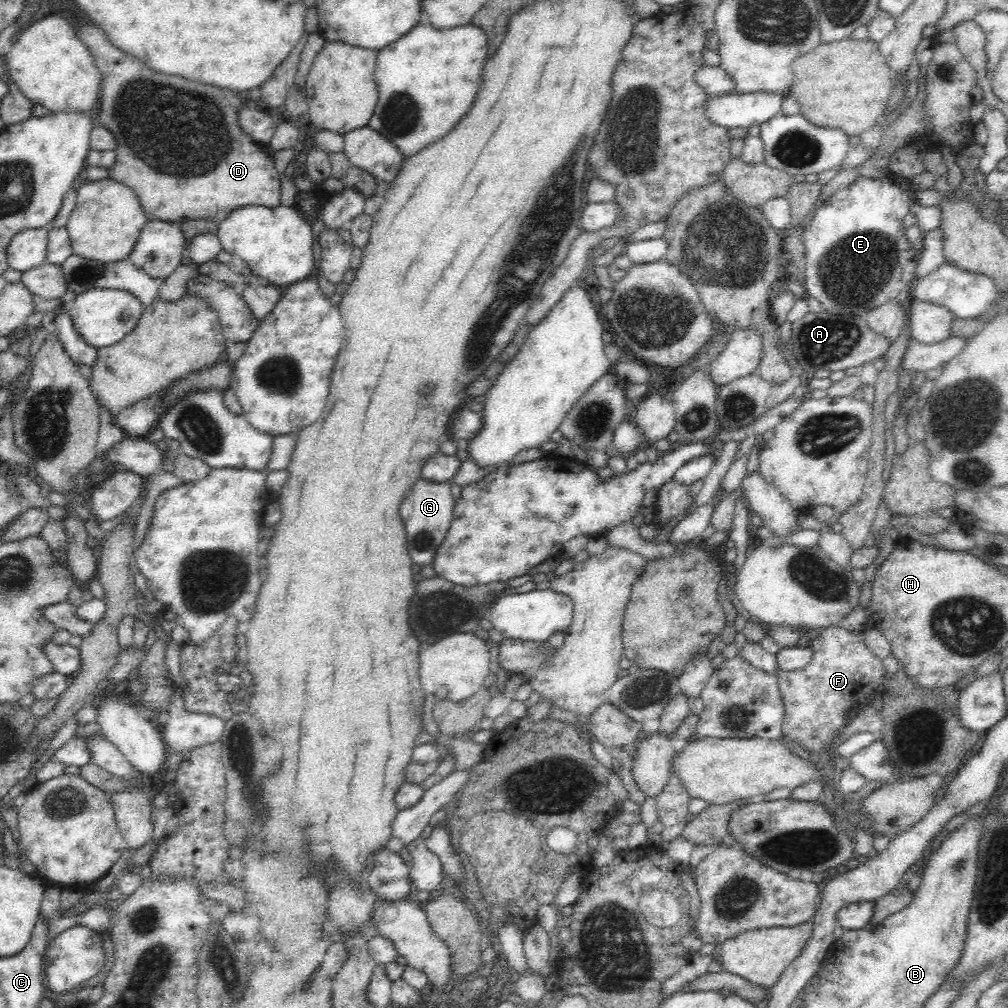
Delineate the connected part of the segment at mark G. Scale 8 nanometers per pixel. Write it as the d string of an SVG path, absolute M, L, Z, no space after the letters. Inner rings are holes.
M419 479L400 504L399 513L406 537L406 551L412 563L420 566L432 564L436 550L442 544L454 516L456 500L450 493L450 483L431 482Z

